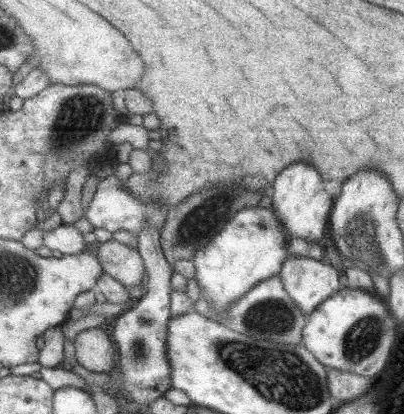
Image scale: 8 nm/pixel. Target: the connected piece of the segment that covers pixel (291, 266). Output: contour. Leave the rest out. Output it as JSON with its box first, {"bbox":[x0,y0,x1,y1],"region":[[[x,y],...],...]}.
{"bbox":[279,254,342,317],"region":[[[289,254],[279,275],[290,297],[307,317],[342,287],[338,271],[326,259]]]}

